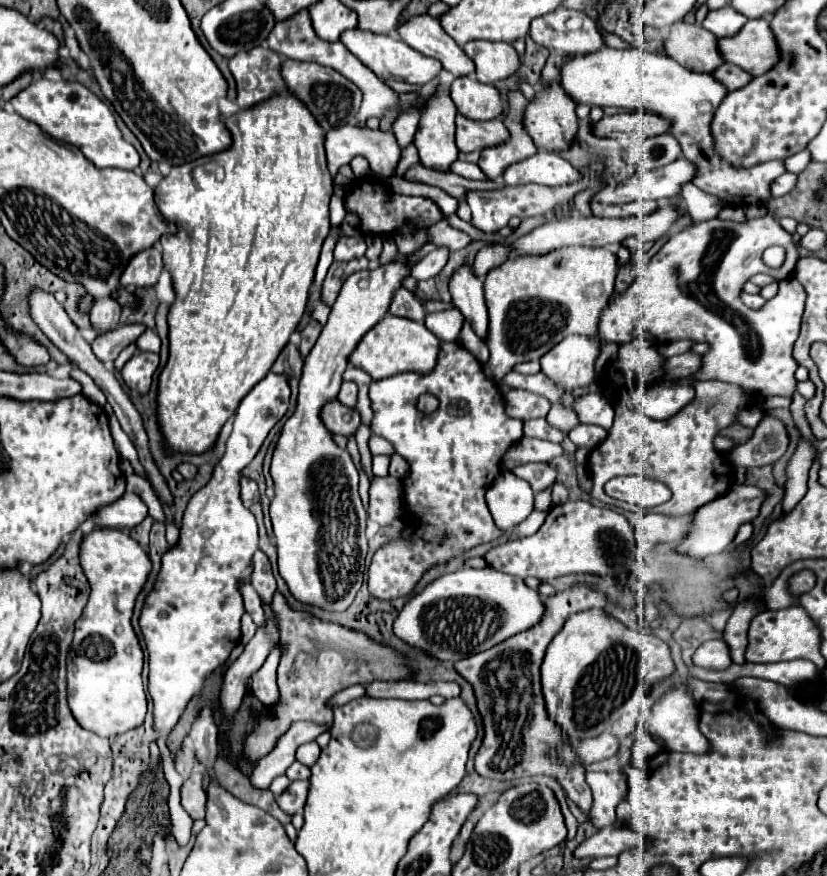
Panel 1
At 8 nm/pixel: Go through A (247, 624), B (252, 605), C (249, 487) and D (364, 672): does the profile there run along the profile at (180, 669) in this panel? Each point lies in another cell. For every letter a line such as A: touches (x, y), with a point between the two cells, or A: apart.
A: touches (240, 627)
B: touches (241, 594)
C: touches (240, 492)
D: touches (251, 565)

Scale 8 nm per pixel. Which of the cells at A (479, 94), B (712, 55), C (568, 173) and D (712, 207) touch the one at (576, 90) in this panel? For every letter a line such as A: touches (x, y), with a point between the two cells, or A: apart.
A: apart
B: touches (680, 63)
C: apart
D: touches (709, 193)

